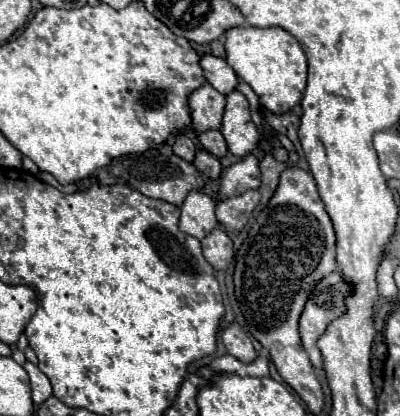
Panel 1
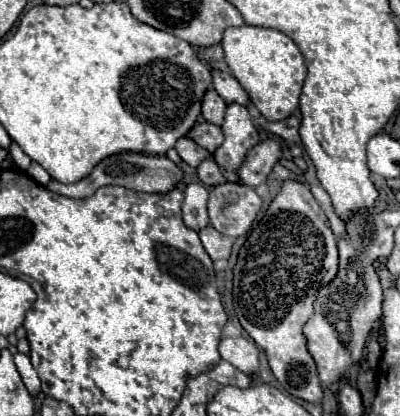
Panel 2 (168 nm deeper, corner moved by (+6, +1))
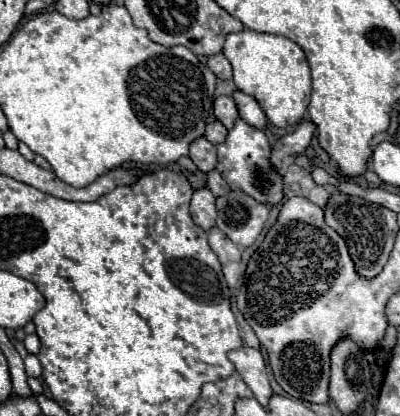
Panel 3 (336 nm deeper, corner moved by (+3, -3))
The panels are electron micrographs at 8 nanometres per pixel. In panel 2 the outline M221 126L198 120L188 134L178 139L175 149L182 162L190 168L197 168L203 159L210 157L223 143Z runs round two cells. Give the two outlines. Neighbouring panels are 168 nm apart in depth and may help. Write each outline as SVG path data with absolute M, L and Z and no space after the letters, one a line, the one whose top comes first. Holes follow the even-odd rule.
M202 119L198 120L185 136L188 137L188 139L193 139L196 144L206 149L210 154L216 151L224 139L221 126L212 125L212 123L208 123Z
M186 136L176 141L175 149L181 161L189 165L190 168L197 168L203 159L207 159L212 155L196 144L193 139L188 139Z

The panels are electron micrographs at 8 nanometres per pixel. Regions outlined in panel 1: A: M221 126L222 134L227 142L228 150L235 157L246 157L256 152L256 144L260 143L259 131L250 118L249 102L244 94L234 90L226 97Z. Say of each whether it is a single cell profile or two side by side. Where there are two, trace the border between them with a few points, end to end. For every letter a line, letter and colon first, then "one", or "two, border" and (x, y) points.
A: one

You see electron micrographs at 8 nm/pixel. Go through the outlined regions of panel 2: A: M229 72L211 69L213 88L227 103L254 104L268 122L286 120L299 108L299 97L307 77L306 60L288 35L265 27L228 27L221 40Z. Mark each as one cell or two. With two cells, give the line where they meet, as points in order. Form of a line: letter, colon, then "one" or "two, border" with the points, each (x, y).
A: two, border (230, 71), (247, 94), (249, 100)

